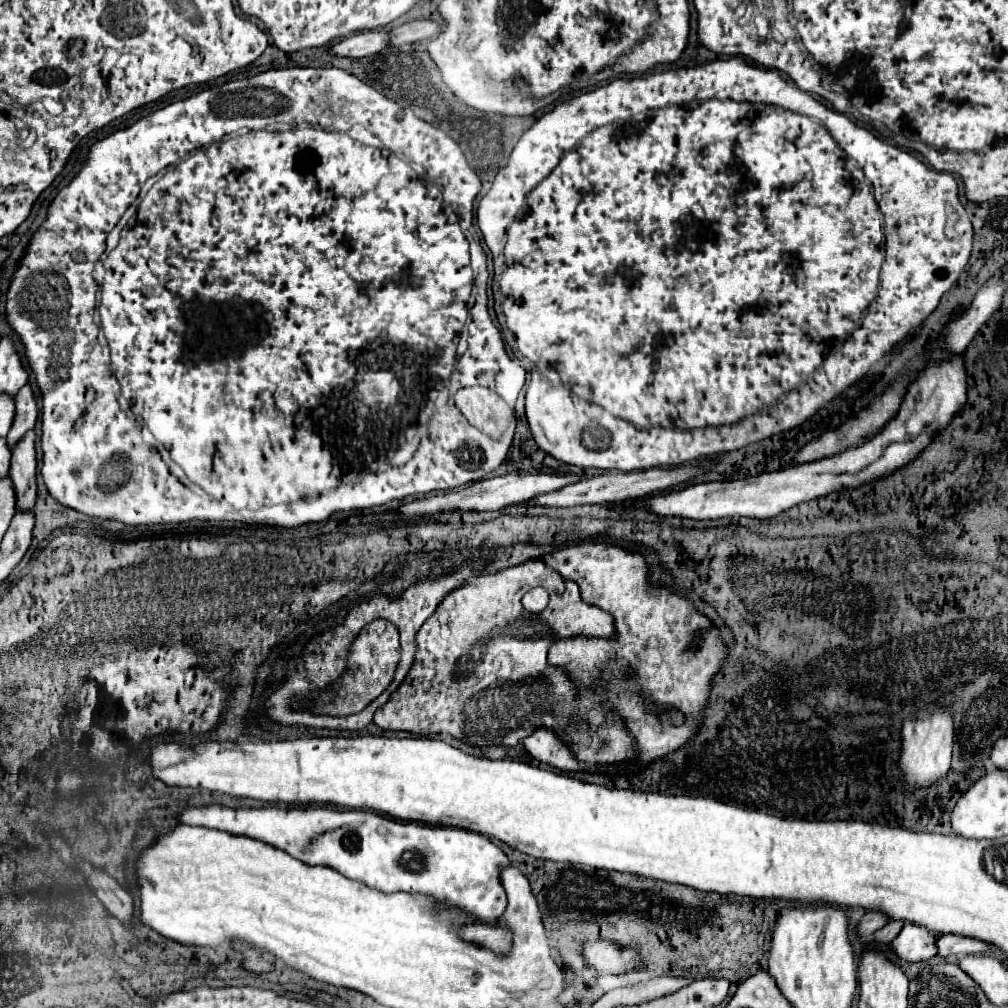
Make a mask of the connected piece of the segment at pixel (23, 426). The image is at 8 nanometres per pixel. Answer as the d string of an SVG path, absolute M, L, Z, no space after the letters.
M24 385L24 387L20 389L20 393L16 395L16 417L14 417L12 429L10 429L8 435L6 435L6 441L8 441L10 451L16 447L18 441L24 439L24 435L26 435L30 429L34 429L36 419L38 419L38 407L36 407L34 395L32 395L30 387Z

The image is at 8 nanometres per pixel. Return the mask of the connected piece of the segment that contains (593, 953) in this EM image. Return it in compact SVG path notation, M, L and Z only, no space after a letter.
M606 941L584 945L584 959L586 965L594 967L602 975L622 975L640 965L640 955L636 951L618 949Z

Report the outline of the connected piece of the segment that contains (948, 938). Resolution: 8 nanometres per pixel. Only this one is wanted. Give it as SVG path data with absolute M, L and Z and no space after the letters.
M940 935L936 941L936 949L938 949L938 957L946 959L946 957L958 957L958 955L968 955L968 953L982 953L982 951L994 951L994 947L990 947L984 941L978 939L970 939L970 937L958 937L958 935Z

